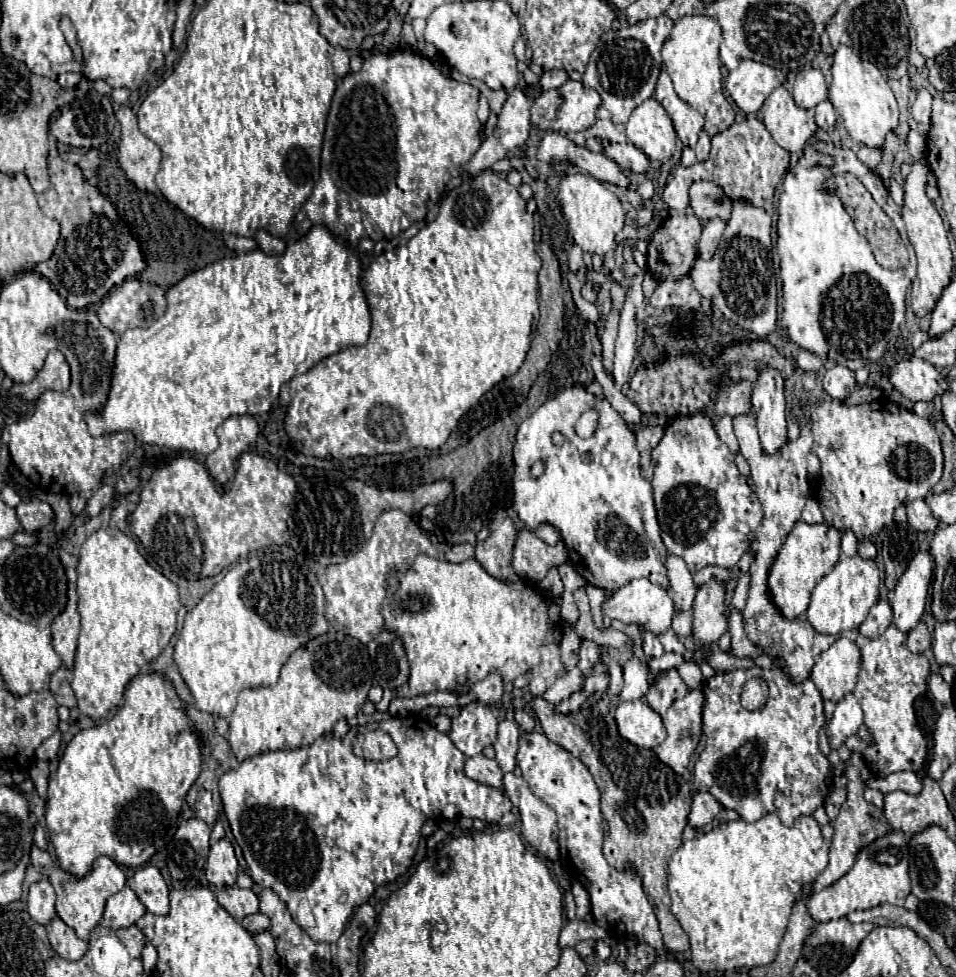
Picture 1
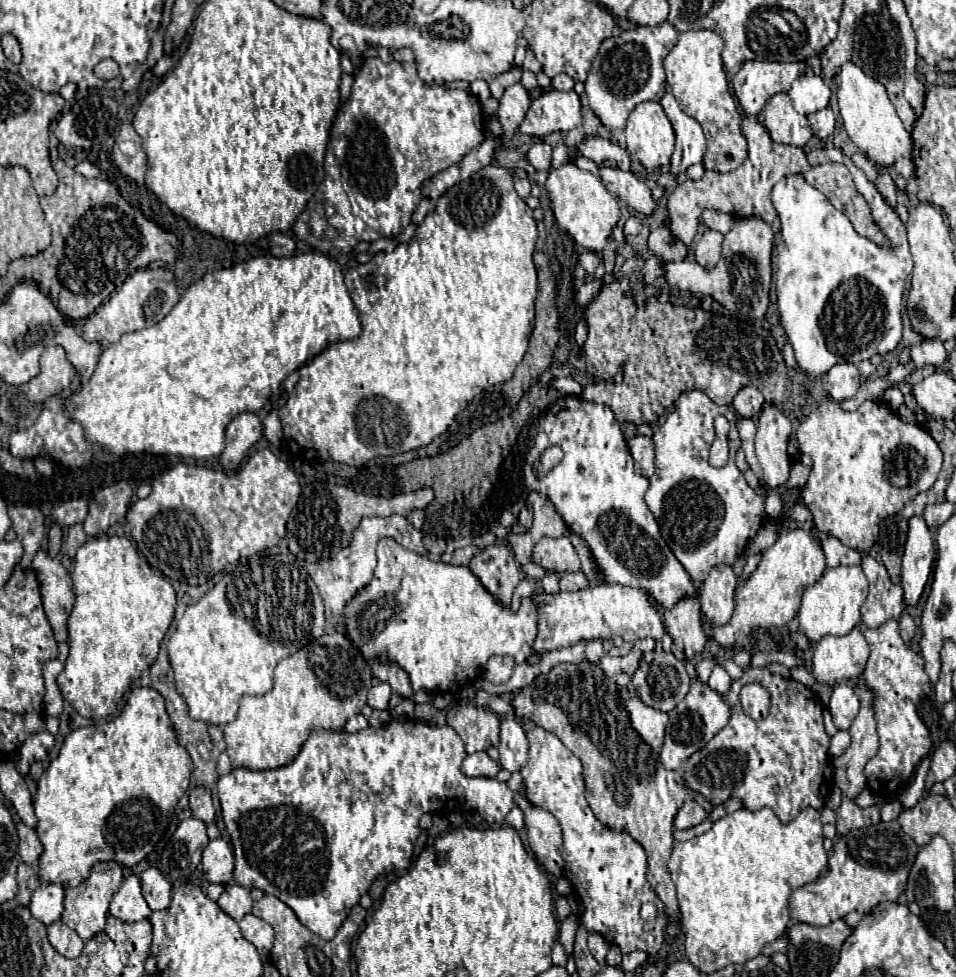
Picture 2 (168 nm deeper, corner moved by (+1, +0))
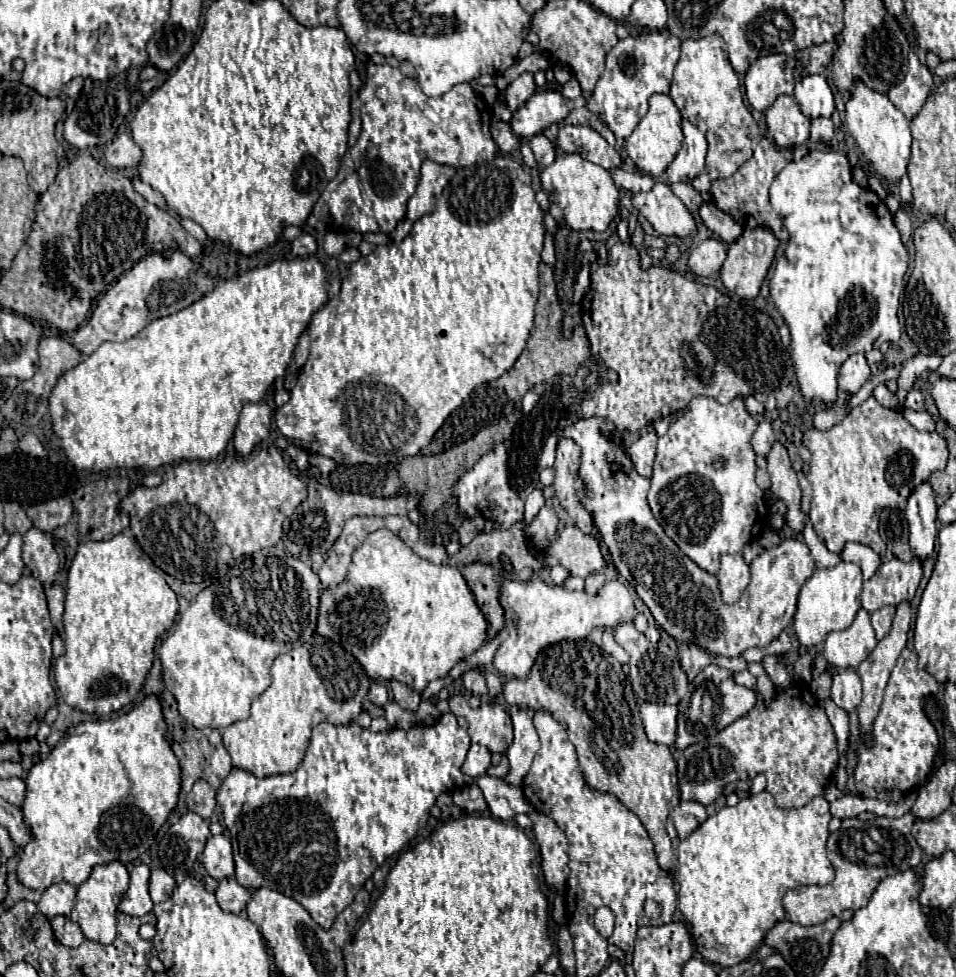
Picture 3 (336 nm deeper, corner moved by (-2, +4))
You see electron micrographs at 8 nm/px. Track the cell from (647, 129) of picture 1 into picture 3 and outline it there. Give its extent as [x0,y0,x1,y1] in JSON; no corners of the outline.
[625,94,683,176]

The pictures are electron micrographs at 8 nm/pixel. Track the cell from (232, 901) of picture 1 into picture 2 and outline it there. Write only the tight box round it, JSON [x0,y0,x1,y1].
[218,882,252,920]

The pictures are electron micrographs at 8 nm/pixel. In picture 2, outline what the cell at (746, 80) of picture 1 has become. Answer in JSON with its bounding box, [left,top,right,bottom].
[732,62,806,116]

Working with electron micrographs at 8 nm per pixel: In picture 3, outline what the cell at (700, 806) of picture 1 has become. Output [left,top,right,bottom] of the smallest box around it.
[671,800,707,838]

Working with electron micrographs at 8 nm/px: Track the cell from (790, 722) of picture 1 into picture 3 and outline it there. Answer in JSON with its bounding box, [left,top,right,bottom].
[675,684,839,810]

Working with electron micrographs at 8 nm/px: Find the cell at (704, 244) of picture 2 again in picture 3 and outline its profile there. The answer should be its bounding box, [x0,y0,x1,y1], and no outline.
[689,238,725,276]

